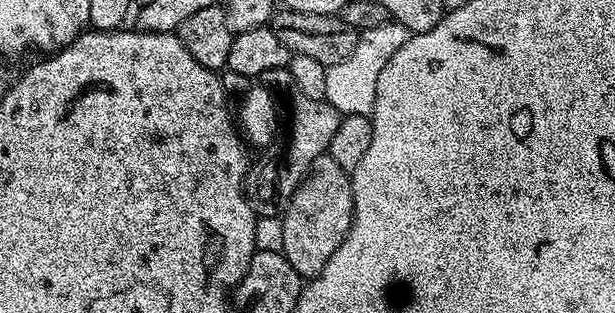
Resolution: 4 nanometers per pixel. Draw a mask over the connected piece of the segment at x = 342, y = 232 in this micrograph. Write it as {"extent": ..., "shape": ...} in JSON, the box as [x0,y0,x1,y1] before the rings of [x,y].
{"extent":[283,155,355,278],"shape":[[[323,155],[313,164],[308,176],[297,186],[297,191],[288,197],[289,209],[283,212],[283,252],[287,262],[303,278],[319,275],[323,266],[343,242],[353,225],[353,198],[355,189],[350,173],[335,162],[335,158]]]}

